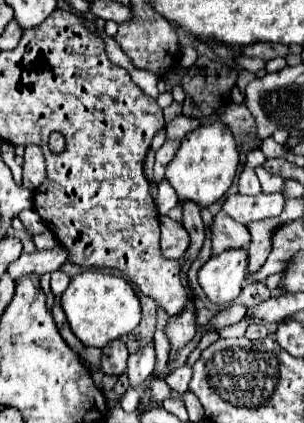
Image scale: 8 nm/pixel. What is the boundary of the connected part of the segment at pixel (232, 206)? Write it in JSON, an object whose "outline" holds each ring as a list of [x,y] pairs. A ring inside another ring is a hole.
{"outline":[[[237,193],[227,197],[227,201],[223,203],[223,211],[235,221],[247,225],[251,221],[261,221],[267,217],[281,215],[283,205],[285,205],[285,197],[281,193],[271,193],[271,195],[261,193],[257,197],[247,197]]]}

